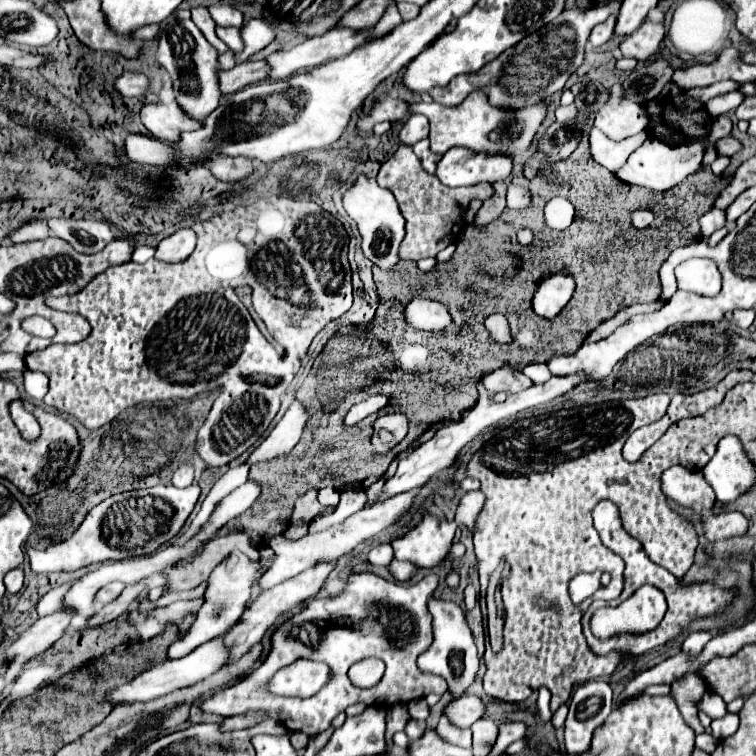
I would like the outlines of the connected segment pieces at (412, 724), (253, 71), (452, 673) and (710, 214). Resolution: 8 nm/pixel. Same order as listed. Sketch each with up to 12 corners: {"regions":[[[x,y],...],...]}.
{"regions":[[[408,720],[404,732],[410,740],[420,738],[426,730],[424,722]],[[244,62],[220,74],[220,90],[234,94],[268,80],[268,62]],[[430,598],[434,642],[418,656],[456,700],[480,661],[466,610]],[[710,210],[700,218],[702,234],[726,226],[726,212]]]}

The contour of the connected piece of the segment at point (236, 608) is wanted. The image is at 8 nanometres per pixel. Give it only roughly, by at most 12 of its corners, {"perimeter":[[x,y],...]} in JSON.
{"perimeter":[[234,550],[210,574],[206,602],[168,658],[222,634],[270,566]]}

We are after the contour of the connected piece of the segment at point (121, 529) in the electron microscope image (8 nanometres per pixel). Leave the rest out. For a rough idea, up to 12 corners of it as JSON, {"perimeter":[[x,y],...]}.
{"perimeter":[[198,484],[120,492],[44,552],[36,574],[144,556],[194,510]]}

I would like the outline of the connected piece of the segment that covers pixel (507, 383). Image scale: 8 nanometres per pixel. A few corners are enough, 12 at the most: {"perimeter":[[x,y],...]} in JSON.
{"perimeter":[[512,364],[486,374],[490,394],[526,390],[532,382]]}

